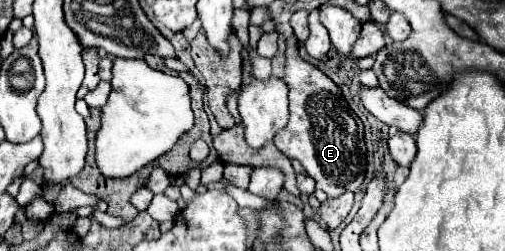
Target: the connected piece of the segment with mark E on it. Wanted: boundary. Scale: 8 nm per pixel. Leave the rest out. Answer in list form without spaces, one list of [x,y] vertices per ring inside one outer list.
[[[289,23],[279,25],[287,37],[287,63],[285,83],[289,87],[289,123],[275,135],[277,149],[297,159],[309,177],[317,181],[317,189],[325,191],[327,197],[341,197],[345,191],[359,191],[365,179],[365,139],[363,123],[355,111],[343,99],[339,87],[317,67],[303,61],[297,55],[297,39]]]

